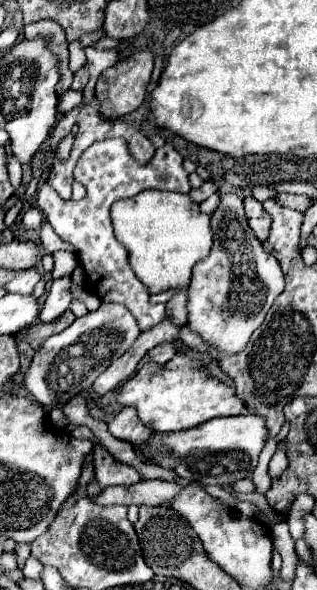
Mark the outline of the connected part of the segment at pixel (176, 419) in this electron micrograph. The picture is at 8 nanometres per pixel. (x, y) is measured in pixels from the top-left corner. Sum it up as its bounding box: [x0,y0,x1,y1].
[117,353,243,433]

